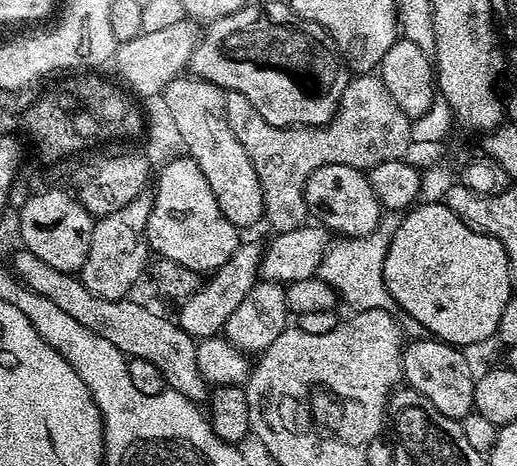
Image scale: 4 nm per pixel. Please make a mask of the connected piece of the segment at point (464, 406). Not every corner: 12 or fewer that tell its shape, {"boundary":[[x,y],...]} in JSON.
{"boundary":[[438,338],[403,349],[408,387],[452,420],[474,411],[475,371]]}

